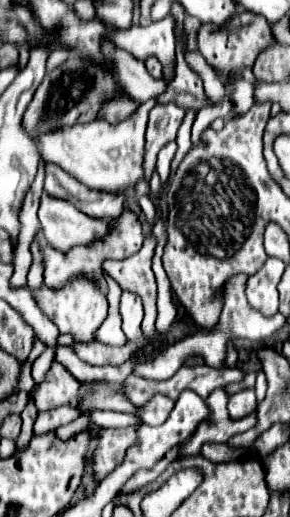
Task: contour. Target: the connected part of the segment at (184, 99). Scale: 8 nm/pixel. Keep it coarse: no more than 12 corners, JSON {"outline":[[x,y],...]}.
{"outline":[[176,45],[175,78],[157,104],[175,102],[181,108],[209,106],[203,82],[185,62]]}

